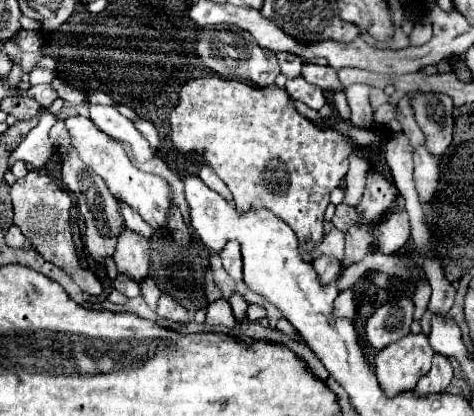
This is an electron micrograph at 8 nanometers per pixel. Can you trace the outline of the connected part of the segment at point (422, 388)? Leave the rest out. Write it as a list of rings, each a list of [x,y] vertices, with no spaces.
[[[435,354],[433,356],[433,366],[429,370],[427,376],[423,376],[417,386],[415,386],[415,394],[417,396],[427,396],[427,394],[439,394],[445,392],[445,388],[449,386],[453,378],[453,368],[449,364],[449,360],[445,356]]]

